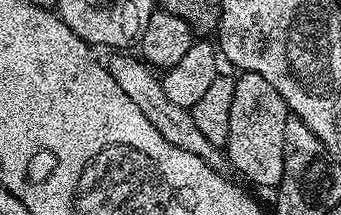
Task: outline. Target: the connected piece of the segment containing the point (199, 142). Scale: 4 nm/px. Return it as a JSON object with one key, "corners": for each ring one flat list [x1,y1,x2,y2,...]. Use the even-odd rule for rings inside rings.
{"corners":[[116,51,109,56,112,58,106,61,107,71,114,79,114,83,118,83,118,87,122,87,122,91,126,91,126,96,140,108,142,115,146,115,146,119,154,123,158,135,162,135,166,143,182,147,182,151,190,151,190,155,198,155,211,169,223,170,226,165,225,154,217,146,211,145,202,135,202,131,198,131,191,112,178,107,178,103,170,103,170,99,166,99,163,80,139,56,127,57,128,55,127,52]]}

